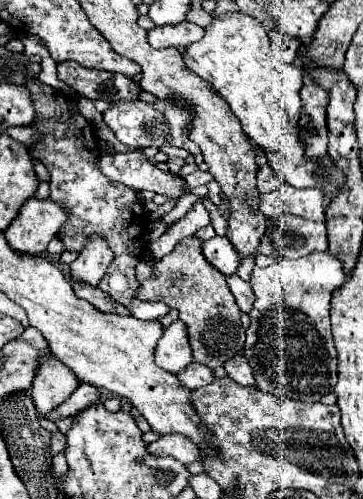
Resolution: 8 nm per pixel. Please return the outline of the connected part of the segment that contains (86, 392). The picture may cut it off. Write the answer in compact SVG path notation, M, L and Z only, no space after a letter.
M82 382L76 388L76 392L64 404L60 404L60 408L56 408L56 412L50 412L46 418L48 420L58 420L58 418L64 418L64 416L74 416L74 414L78 414L78 412L82 412L88 406L98 404L98 402L100 402L100 390L92 384Z

